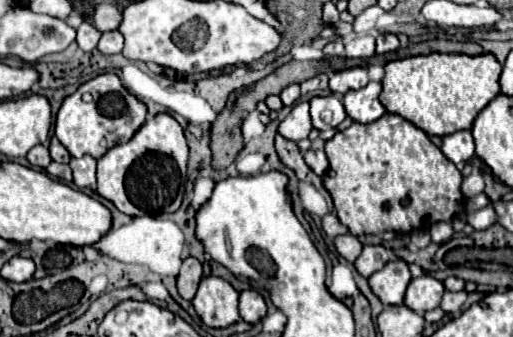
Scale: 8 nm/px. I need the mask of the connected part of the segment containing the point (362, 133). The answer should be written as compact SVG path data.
M385 113L373 123L353 123L325 143L331 175L323 177L323 185L333 197L339 221L353 235L383 231L409 233L413 229L449 221L463 209L461 173L433 145L421 129L407 119Z

